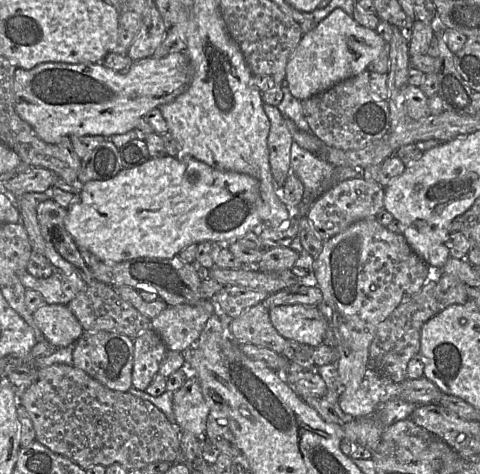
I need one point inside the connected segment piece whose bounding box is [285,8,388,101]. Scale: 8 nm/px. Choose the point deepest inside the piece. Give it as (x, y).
(338, 48)

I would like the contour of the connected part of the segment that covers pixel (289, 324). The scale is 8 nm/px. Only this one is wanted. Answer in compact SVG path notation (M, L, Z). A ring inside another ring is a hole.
M276 306L269 317L277 332L287 340L318 347L327 339L329 323L317 306Z

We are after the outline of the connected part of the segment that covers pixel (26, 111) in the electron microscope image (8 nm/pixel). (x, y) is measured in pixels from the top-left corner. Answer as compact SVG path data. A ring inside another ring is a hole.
M174 52L163 58L147 57L133 61L126 71L117 72L102 63L70 64L41 63L30 70L16 68L14 72L14 109L44 142L55 144L63 136L124 134L134 129L139 119L154 108L167 104L189 86L192 71L184 52Z

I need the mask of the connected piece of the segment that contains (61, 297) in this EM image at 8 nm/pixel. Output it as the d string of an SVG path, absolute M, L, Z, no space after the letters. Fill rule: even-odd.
M25 270L20 281L26 289L39 292L47 304L67 305L87 288L87 284L76 273L55 271L48 278L36 278Z

